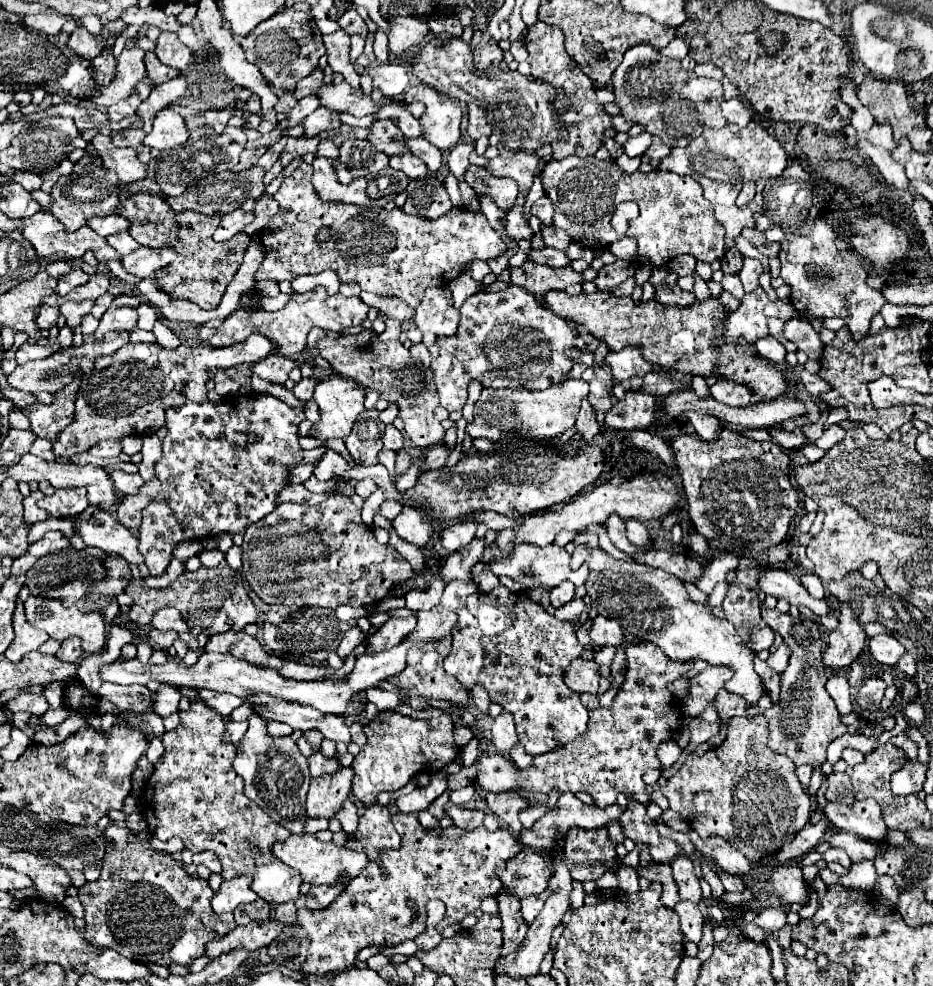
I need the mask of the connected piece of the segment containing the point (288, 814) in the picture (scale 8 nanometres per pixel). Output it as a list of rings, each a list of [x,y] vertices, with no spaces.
[[[260,716],[248,718],[250,726],[244,740],[238,744],[238,754],[234,758],[234,770],[244,778],[246,796],[256,802],[274,822],[290,830],[292,834],[304,834],[306,816],[306,792],[310,784],[308,760],[300,754],[296,742],[288,738],[270,738],[266,732],[266,722]]]

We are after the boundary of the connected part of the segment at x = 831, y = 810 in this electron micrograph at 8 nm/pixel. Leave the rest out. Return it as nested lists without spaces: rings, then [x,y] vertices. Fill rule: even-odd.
[[[874,798],[856,800],[854,804],[832,804],[828,802],[824,808],[826,818],[832,822],[832,826],[858,834],[866,840],[884,842],[888,834],[888,826],[884,826],[880,806]]]

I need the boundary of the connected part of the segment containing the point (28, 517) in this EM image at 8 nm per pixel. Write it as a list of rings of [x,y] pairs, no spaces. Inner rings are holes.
[[[40,490],[31,491],[30,496],[24,498],[24,522],[26,524],[34,524],[34,522],[48,518],[48,514],[42,508],[38,508],[38,500],[43,498],[44,494]]]

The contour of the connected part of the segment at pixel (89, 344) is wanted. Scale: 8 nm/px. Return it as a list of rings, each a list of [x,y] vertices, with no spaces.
[[[128,332],[126,334],[106,334],[102,340],[94,340],[94,336],[84,336],[84,342],[80,346],[72,346],[68,350],[62,352],[54,352],[52,356],[44,358],[44,360],[34,360],[28,362],[24,366],[16,366],[16,370],[12,374],[8,374],[8,384],[16,390],[24,390],[24,392],[50,392],[56,394],[58,390],[62,390],[66,384],[70,384],[74,378],[80,378],[82,374],[88,374],[96,362],[96,358],[106,356],[116,352],[120,346],[128,344]]]

